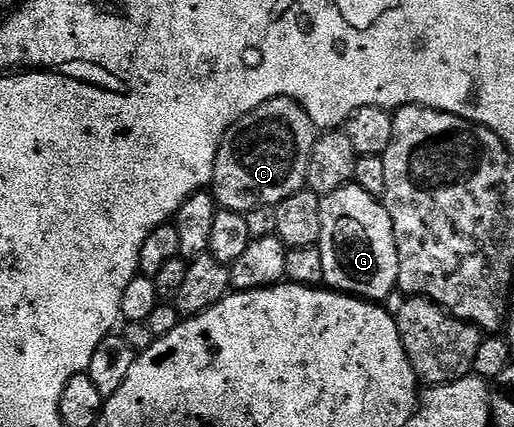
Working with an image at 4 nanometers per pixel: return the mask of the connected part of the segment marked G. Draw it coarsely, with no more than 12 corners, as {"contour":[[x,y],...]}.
{"contour":[[359,183],[321,199],[324,284],[384,302],[398,246]]}

